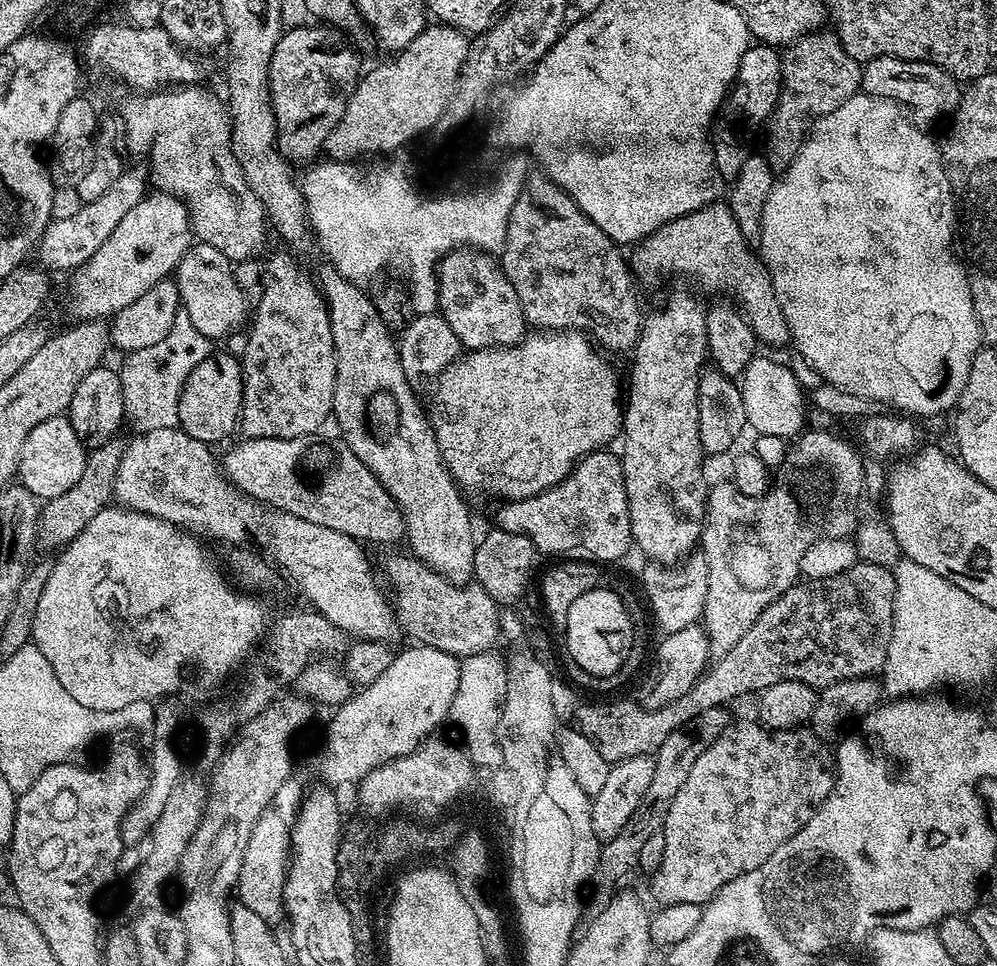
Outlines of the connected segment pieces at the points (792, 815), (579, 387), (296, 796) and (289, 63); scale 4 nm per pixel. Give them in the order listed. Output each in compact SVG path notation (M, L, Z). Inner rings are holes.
M752 720L729 723L710 750L705 750L702 758L694 762L686 782L682 782L678 794L674 794L674 802L670 802L670 810L664 815L662 825L666 850L662 850L660 869L650 876L652 896L657 905L678 902L707 904L718 890L722 890L722 886L726 886L726 882L766 862L766 858L770 858L782 842L804 827L804 823L832 792L837 777L834 756L821 737L811 730L773 730Z
M540 330L535 334L525 335L520 343L512 344L509 348L478 348L465 351L459 360L454 361L448 369L435 377L436 389L432 392L432 408L430 404L430 419L438 442L438 450L442 454L444 465L447 466L452 479L465 493L481 492L484 496L493 496L496 502L521 500L544 492L548 488L553 488L558 482L562 482L572 473L572 469L583 456L607 449L611 445L608 443L615 436L617 439L621 435L624 422L620 376L612 369L612 364L607 359L611 360L607 355L597 351L593 341L583 332L558 332L555 330Z
M290 778L278 786L278 794L266 806L250 834L248 849L244 855L244 864L240 867L238 892L239 903L245 904L254 914L269 922L285 915L284 883L288 873L288 862L292 846L292 827L296 825L296 815L300 813L302 791L296 778Z
M328 26L316 27L320 28L289 27L280 37L274 58L270 58L268 85L276 119L276 145L296 166L307 165L321 155L326 138L338 126L362 76L360 60L355 50L340 40L344 39L341 33Z

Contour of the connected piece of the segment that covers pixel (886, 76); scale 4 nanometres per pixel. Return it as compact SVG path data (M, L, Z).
M893 56L874 58L863 65L860 86L867 95L892 100L911 110L921 121L936 120L939 116L951 117L960 104L962 95L961 85L946 70L926 62L903 60Z

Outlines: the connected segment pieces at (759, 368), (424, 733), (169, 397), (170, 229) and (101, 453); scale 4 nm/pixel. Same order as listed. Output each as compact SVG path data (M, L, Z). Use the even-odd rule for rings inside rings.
M764 354L757 355L755 360L746 366L744 375L739 381L739 388L742 402L745 403L745 418L747 427L754 430L753 433L759 435L774 435L783 438L795 438L805 431L804 424L804 402L806 406L806 392L796 380L795 373L784 364L779 364L776 360L767 360Z
M416 644L412 648L404 648L393 655L390 666L374 682L363 685L347 702L331 713L328 720L328 737L316 756L316 768L325 785L352 784L359 785L366 774L373 768L382 766L394 758L402 758L410 754L417 746L433 735L432 732L440 723L447 721L448 711L454 696L458 693L461 661L455 656L446 654L437 648L425 644Z
M182 310L174 318L174 326L162 341L155 346L148 346L125 355L122 366L119 365L120 381L122 382L124 398L124 414L127 423L132 424L137 433L149 432L150 430L170 429L179 425L178 400L181 398L183 386L187 378L193 372L193 368L204 361L212 352L212 342L208 336L202 334L190 320L190 316Z
M159 190L151 194L145 194L142 202L118 222L118 227L110 233L110 238L98 246L94 258L90 258L81 268L71 273L72 285L68 288L68 312L76 322L87 322L90 320L103 321L118 314L118 310L126 310L130 302L142 298L150 286L154 286L159 280L167 280L175 273L180 259L193 247L194 233L192 231L192 220L188 217L188 207L176 196L169 196L166 192Z
M119 439L107 440L100 448L88 452L88 461L82 470L82 478L74 486L60 494L58 498L45 501L41 507L40 522L37 525L37 543L41 549L60 550L78 536L95 514L109 505L116 487L118 462L122 458L125 445Z

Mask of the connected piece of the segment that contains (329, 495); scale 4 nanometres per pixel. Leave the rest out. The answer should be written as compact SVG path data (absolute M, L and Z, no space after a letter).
M256 437L244 438L240 442L224 458L222 456L223 474L239 492L253 496L277 512L306 518L306 522L338 530L338 534L346 534L369 545L392 544L395 540L405 539L404 515L400 513L400 507L394 498L390 498L382 482L378 482L376 475L356 457L354 450L350 450L347 444L337 443L332 460L328 456L310 457L308 468L312 473L304 480L300 463L308 452L309 437L289 440Z

